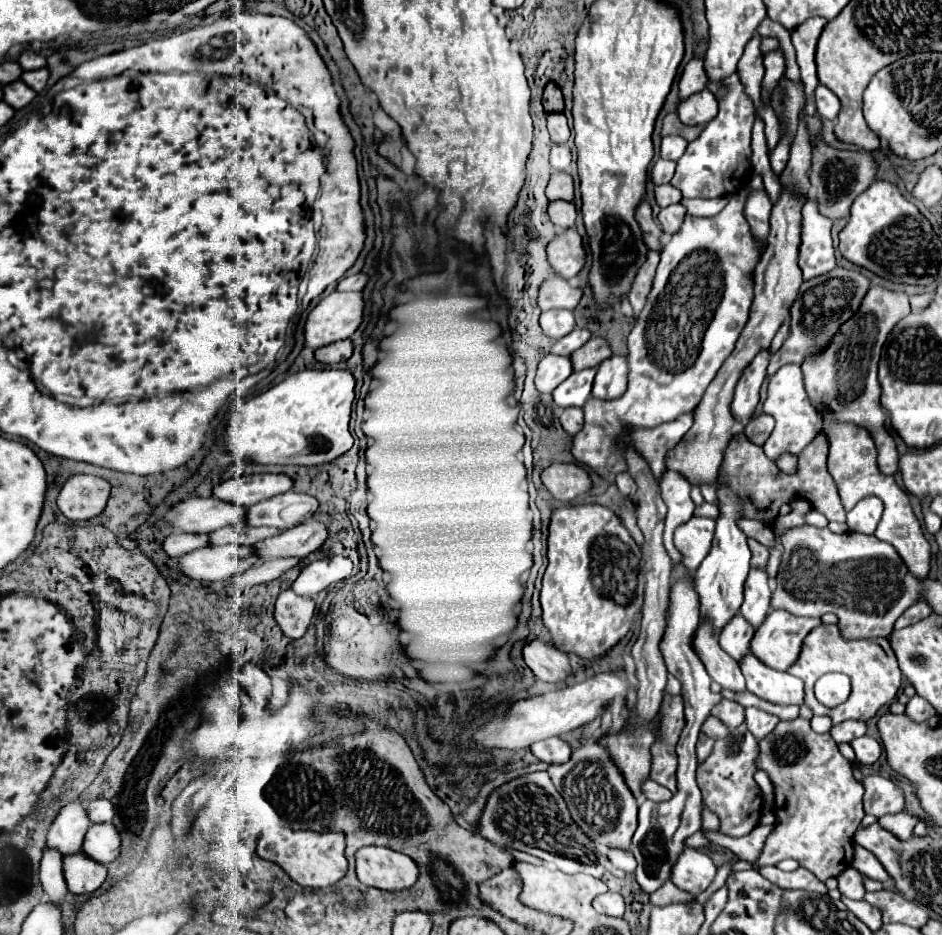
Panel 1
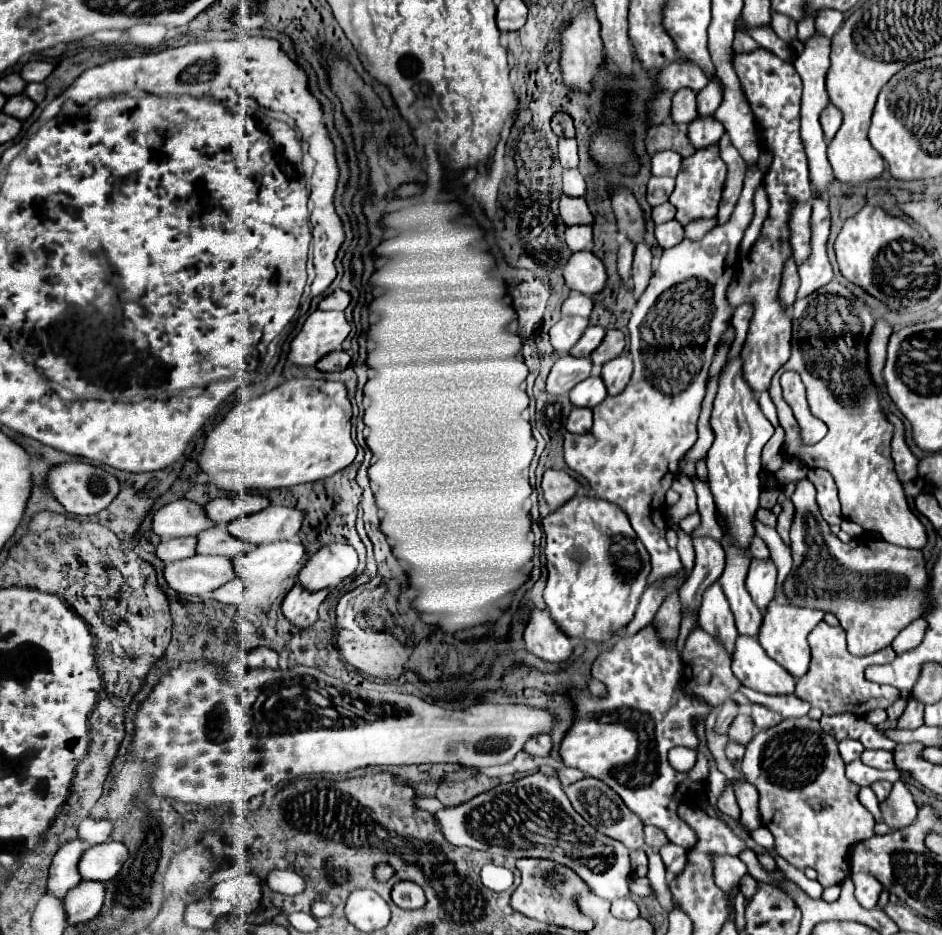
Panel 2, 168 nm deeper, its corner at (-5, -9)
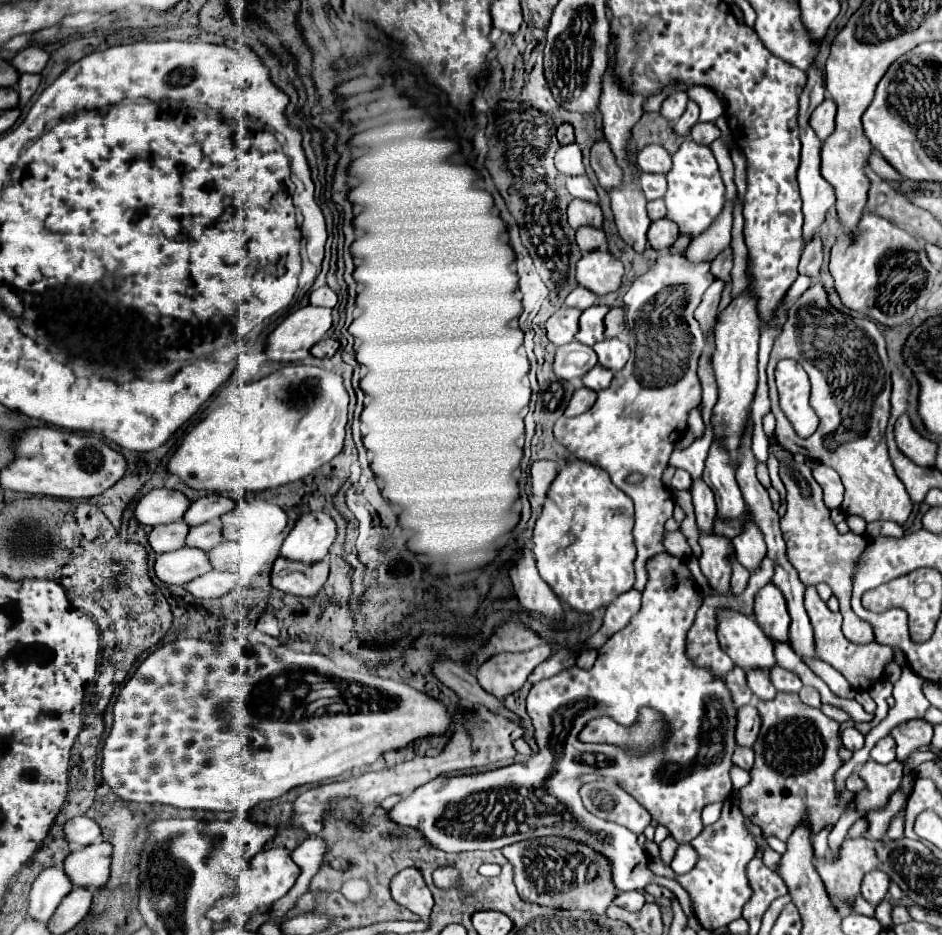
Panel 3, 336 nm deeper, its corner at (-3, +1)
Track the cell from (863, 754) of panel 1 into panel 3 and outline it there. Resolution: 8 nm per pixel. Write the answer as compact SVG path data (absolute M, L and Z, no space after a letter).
M890 735L882 737L874 745L874 749L870 751L870 757L874 761L878 761L878 763L890 763L890 761L894 761L896 759L896 743L894 743L894 739Z

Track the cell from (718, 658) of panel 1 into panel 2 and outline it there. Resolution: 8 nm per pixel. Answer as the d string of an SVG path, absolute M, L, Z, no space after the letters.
M718 581L712 583L708 591L704 591L698 625L708 633L718 635L724 641L728 653L734 651L734 641L736 641L738 631L734 625L734 615L728 607L728 599Z

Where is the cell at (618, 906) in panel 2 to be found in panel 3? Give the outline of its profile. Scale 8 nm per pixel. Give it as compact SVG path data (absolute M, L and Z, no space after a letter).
M626 891L614 897L614 905L624 907L628 911L638 911L644 905L644 895L640 891Z

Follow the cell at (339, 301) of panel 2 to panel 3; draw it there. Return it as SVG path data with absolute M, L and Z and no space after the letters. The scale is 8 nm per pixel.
M324 285L324 287L314 289L310 293L310 303L320 305L320 307L334 307L336 305L336 293L328 285Z

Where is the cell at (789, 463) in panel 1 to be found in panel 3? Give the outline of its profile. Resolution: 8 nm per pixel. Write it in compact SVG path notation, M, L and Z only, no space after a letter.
M774 445L774 451L778 453L780 459L780 479L786 487L786 501L788 501L788 511L780 519L782 521L782 531L786 537L788 545L788 557L794 569L800 575L800 581L806 587L816 587L818 583L830 585L834 597L840 601L840 613L844 617L844 635L852 643L872 643L874 641L874 629L868 621L860 619L850 602L852 599L852 583L854 583L854 573L856 573L856 561L858 561L858 535L848 531L840 535L836 531L836 525L830 519L830 509L826 509L822 501L822 489L814 481L812 471L808 465L800 465L792 459L792 453L786 449L780 449L780 445Z

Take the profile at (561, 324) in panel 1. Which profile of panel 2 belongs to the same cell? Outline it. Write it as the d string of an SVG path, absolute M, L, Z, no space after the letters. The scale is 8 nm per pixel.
M562 317L552 329L550 329L550 343L552 347L564 355L570 351L570 347L580 339L584 329L588 327L588 319L584 317Z

